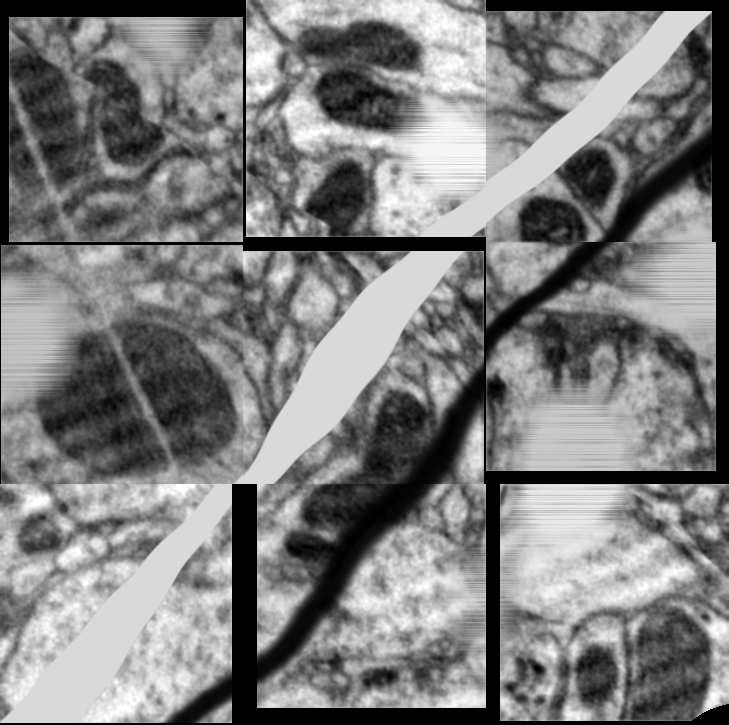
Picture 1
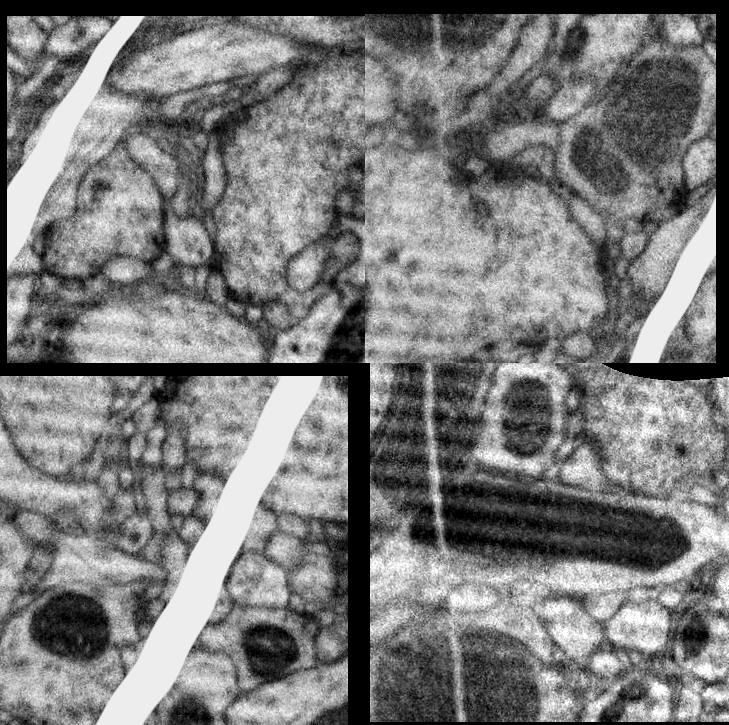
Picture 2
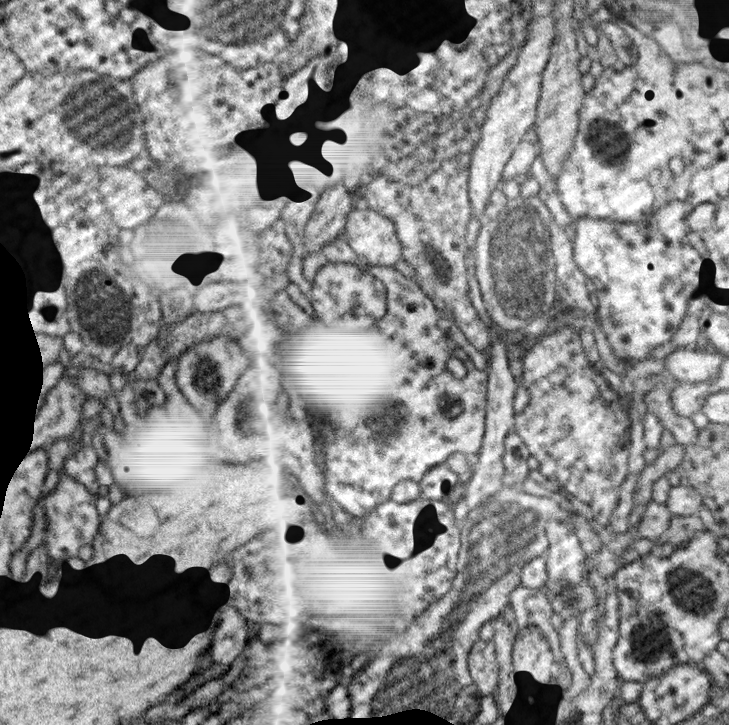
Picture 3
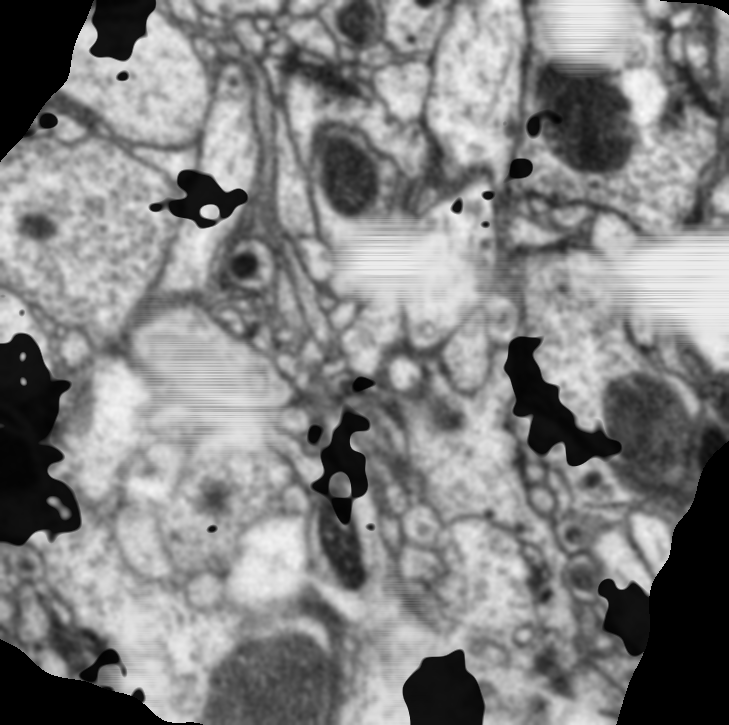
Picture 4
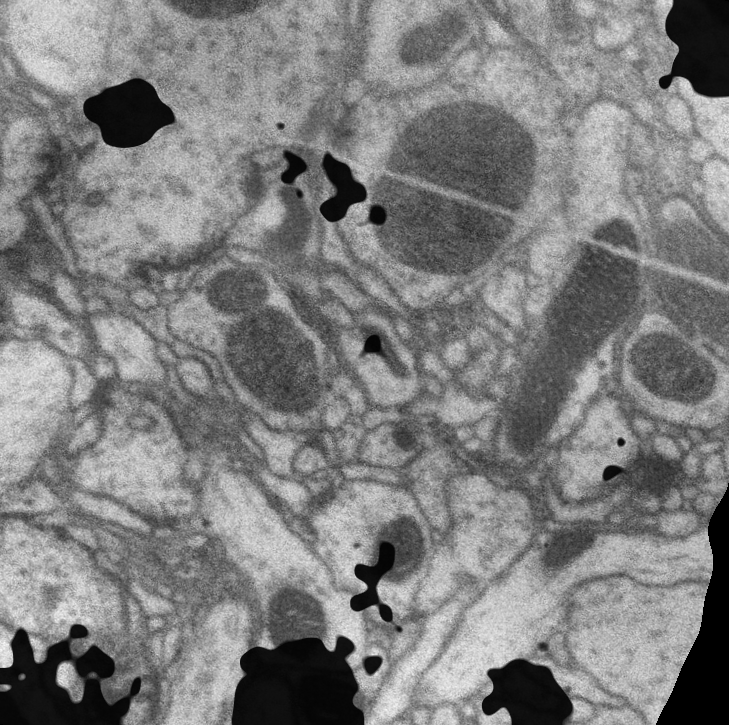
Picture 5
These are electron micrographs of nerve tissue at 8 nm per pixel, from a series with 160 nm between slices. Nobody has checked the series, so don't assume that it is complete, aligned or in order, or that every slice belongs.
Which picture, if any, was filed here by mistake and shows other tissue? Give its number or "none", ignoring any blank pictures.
3

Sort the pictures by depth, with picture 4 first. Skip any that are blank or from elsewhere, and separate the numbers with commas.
4, 2, 5, 1

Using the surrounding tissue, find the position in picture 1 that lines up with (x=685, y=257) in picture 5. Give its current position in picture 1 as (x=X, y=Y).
(x=31, y=182)

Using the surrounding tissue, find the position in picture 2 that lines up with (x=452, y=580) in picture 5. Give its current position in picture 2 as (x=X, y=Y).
(x=61, y=566)

